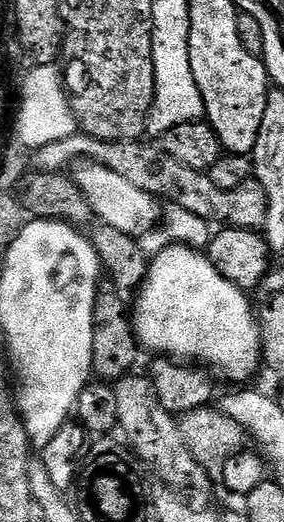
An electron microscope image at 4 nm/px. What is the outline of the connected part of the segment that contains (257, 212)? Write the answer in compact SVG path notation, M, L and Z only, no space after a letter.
M78 134L43 146L39 149L39 156L45 163L42 165L51 172L61 172L68 169L65 168L68 164L76 165L80 160L107 166L107 170L123 174L123 178L127 178L127 182L131 182L134 186L139 186L139 190L162 201L170 200L168 202L170 205L187 210L213 226L264 229L267 222L267 194L257 179L250 178L247 182L243 182L243 186L235 186L235 190L219 190L219 186L211 182L208 172L191 170L191 166L175 162L175 158L171 158L171 154L167 154L164 148L156 143L153 145L144 144L145 142L141 138L97 140L94 136Z

